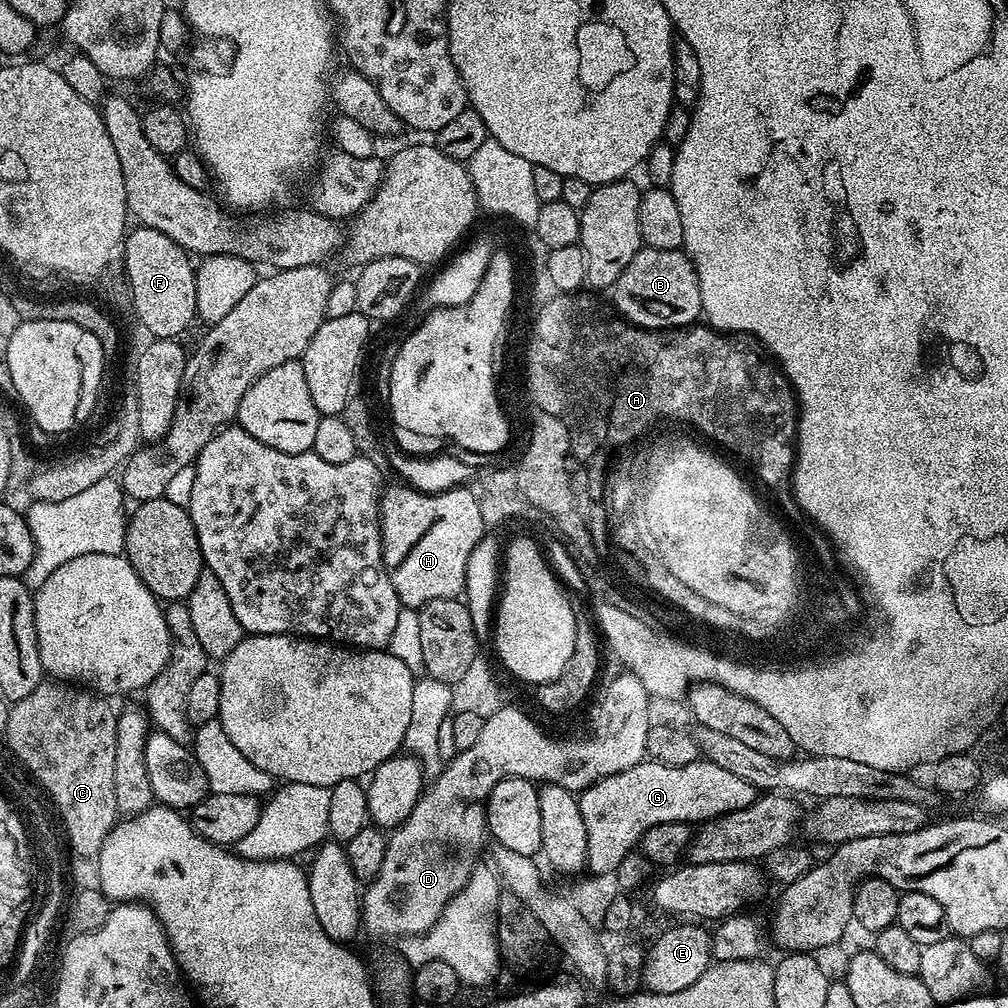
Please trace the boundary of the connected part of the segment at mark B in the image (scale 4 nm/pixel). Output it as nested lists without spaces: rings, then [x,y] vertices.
[[[641,247],[640,252],[634,254],[634,258],[630,258],[630,266],[622,270],[618,282],[612,285],[610,295],[615,311],[619,312],[629,324],[635,324],[641,330],[647,328],[680,330],[685,326],[695,325],[702,316],[702,294],[696,277],[696,267],[683,250],[675,252]]]

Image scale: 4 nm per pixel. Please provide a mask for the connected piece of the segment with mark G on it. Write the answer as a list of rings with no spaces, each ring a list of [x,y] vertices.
[[[698,758],[686,766],[666,766],[655,762],[641,762],[630,770],[610,774],[599,780],[597,784],[591,784],[578,796],[582,818],[586,822],[587,871],[598,875],[615,872],[618,862],[622,862],[622,858],[626,858],[628,853],[639,845],[646,830],[650,830],[654,826],[666,822],[696,826],[727,812],[742,810],[755,803],[757,797],[758,790],[753,784],[742,778],[737,778],[735,774],[730,774],[730,770],[722,770],[722,766],[703,758]]]

